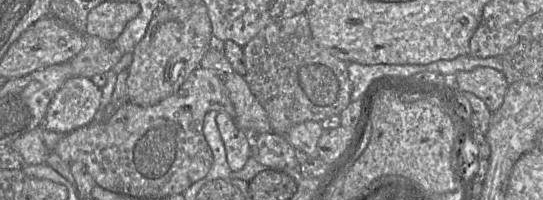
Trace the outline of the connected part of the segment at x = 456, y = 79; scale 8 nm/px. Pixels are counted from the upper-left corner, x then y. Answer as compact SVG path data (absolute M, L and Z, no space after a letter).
M477 67L446 76L460 91L471 92L482 99L490 111L497 111L503 104L510 84L504 73L490 67Z

